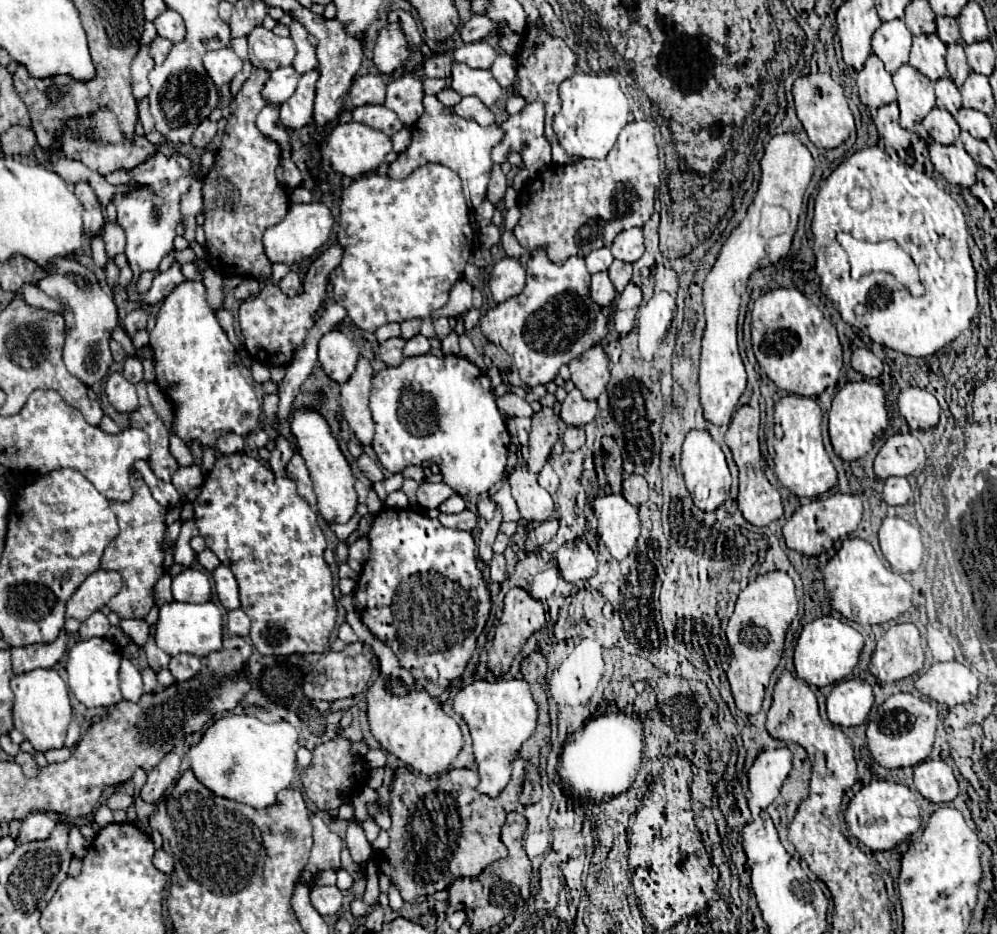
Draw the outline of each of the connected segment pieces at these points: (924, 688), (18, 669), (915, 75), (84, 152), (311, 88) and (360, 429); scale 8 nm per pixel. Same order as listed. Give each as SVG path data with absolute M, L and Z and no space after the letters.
M957 661L933 663L929 671L915 679L915 687L919 693L947 707L969 703L979 695L977 675Z
M61 631L61 635L47 645L29 645L29 647L13 647L11 649L11 661L13 661L13 675L21 675L33 669L49 669L53 667L63 653L67 651L67 635Z
M903 65L893 75L893 85L899 95L897 103L901 109L901 127L911 129L915 123L921 123L935 107L933 81L911 65Z
M101 109L93 117L67 121L65 131L63 131L61 153L69 159L77 159L77 161L85 163L89 169L93 169L101 175L109 175L109 173L113 173L115 169L121 169L121 167L133 169L135 165L147 161L147 157L153 157L155 153L163 153L165 157L171 157L171 153L177 153L177 149L175 149L173 143L155 145L155 143L149 143L145 137L135 137L133 143L123 139L123 133L117 125L115 115L107 109Z
M319 71L301 75L299 85L293 97L279 107L279 125L285 129L301 129L311 123L313 115L313 99L315 99L315 83L319 79Z
M361 357L357 363L357 369L353 377L341 385L341 407L343 415L355 433L355 437L361 441L361 445L373 443L375 423L371 419L369 411L369 391L371 391L371 363Z

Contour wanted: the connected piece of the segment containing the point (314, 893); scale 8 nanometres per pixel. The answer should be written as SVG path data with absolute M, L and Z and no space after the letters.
M313 887L311 889L311 905L321 913L321 915L335 915L341 907L343 895L341 891L333 887Z

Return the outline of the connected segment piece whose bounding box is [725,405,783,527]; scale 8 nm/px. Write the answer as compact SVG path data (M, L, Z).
M743 405L735 415L733 421L727 429L725 435L725 443L733 453L733 459L739 467L739 509L743 513L743 517L755 525L755 527L763 527L769 525L777 519L783 517L783 501L781 501L781 493L779 489L775 489L769 483L765 473L761 468L762 455L759 442L760 428L760 410L753 409L751 405Z

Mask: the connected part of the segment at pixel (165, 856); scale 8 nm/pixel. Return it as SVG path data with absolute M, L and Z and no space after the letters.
M157 849L157 851L155 851L153 865L155 865L159 871L167 873L167 875L173 873L173 861L171 861L171 855L169 855L167 851L163 851L163 849Z

